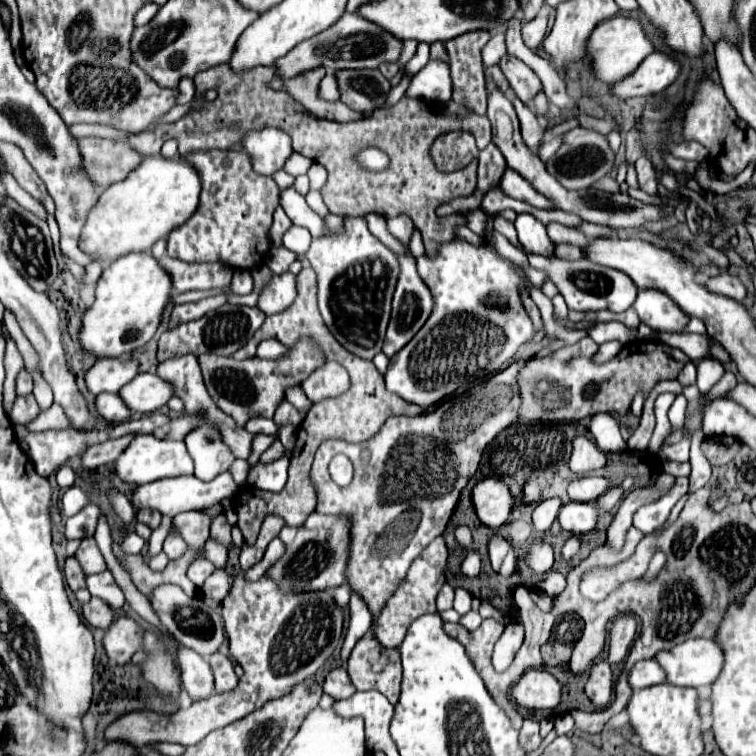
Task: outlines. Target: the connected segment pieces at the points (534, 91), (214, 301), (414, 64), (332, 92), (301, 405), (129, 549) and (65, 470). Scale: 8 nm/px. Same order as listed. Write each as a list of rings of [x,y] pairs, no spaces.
[[[504,55],[500,59],[500,67],[506,75],[506,79],[510,81],[510,87],[514,89],[514,93],[518,95],[518,99],[528,105],[534,101],[534,97],[542,91],[542,83],[538,79],[538,75],[520,59],[512,57],[512,55]]]
[[[220,293],[220,295],[216,295],[216,297],[206,297],[206,299],[196,301],[196,303],[176,305],[174,311],[172,311],[172,319],[170,319],[170,323],[176,325],[178,321],[180,321],[180,323],[194,321],[194,319],[206,315],[210,309],[218,309],[218,307],[224,305],[226,301],[228,301],[228,295],[226,295],[226,293]]]
[[[418,43],[418,49],[416,49],[416,55],[408,61],[408,65],[406,65],[406,73],[410,73],[410,75],[416,75],[426,63],[428,63],[428,49],[430,49],[430,45],[428,43]]]
[[[326,73],[326,77],[320,83],[320,97],[326,101],[336,101],[340,97],[338,93],[338,81],[334,73]]]
[[[300,387],[290,389],[288,401],[294,403],[294,407],[298,407],[298,409],[310,409],[310,407],[312,407],[312,401],[306,397],[306,393],[304,393]]]
[[[128,533],[122,541],[122,551],[124,553],[140,553],[144,545],[146,545],[146,541],[142,537],[138,537],[136,533]]]
[[[62,465],[62,469],[56,471],[56,483],[58,483],[60,489],[72,487],[72,485],[74,485],[74,477],[76,477],[76,475],[74,475],[72,467],[68,467],[68,465]]]

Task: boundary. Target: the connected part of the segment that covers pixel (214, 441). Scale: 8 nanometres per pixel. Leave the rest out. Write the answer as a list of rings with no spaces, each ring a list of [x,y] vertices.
[[[198,425],[186,435],[186,447],[196,467],[196,477],[202,481],[214,479],[234,463],[232,451],[224,445],[214,425]]]

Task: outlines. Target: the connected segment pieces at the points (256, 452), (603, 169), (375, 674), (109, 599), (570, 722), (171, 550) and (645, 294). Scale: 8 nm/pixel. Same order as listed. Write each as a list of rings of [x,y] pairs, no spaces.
[[[256,435],[256,437],[252,439],[252,453],[250,453],[250,457],[248,457],[248,465],[250,465],[250,467],[258,465],[260,455],[272,445],[272,441],[274,441],[274,437],[268,437],[268,435]]]
[[[578,127],[566,133],[564,145],[558,149],[558,153],[546,161],[546,169],[550,175],[554,175],[558,179],[558,183],[566,189],[588,189],[592,187],[598,179],[602,179],[604,175],[612,173],[614,165],[616,165],[616,155],[608,145],[608,139],[604,139],[606,135],[594,131],[594,129],[586,129],[586,127]]]
[[[370,627],[348,659],[348,677],[356,691],[378,689],[392,705],[396,705],[402,683],[398,649],[382,647]]]
[[[102,571],[102,573],[90,575],[86,583],[88,583],[88,591],[90,591],[92,597],[104,599],[116,611],[122,609],[122,605],[124,605],[124,593],[116,585],[116,581],[114,581],[110,571]]]
[[[564,713],[564,715],[558,715],[556,721],[554,721],[556,729],[558,729],[558,735],[566,735],[568,731],[574,729],[574,719],[570,717],[570,713]]]
[[[168,537],[166,541],[164,541],[164,553],[168,555],[168,559],[178,559],[178,557],[182,557],[184,553],[186,553],[186,543],[184,543],[184,539],[182,537]]]
[[[642,289],[636,297],[634,309],[638,311],[642,323],[656,331],[682,331],[690,317],[658,289]]]

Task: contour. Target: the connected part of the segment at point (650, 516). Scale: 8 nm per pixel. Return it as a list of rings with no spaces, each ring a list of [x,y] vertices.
[[[676,477],[674,485],[654,503],[648,503],[640,507],[633,516],[633,525],[636,525],[644,533],[652,533],[656,527],[664,525],[664,521],[670,515],[670,509],[676,505],[680,495],[688,491],[688,477]]]

